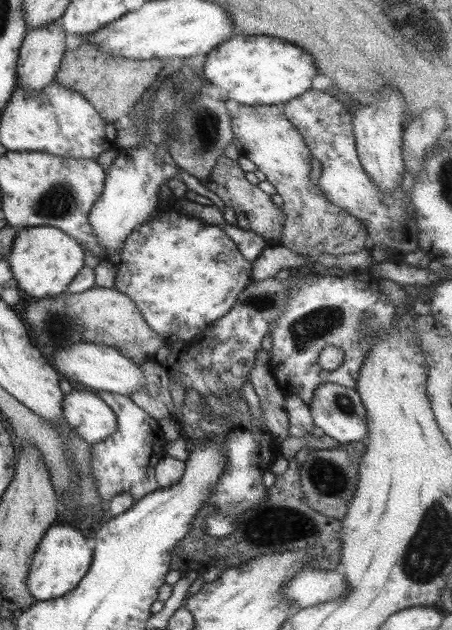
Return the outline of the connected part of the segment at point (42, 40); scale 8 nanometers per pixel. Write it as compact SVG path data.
M59 19L27 30L19 49L16 86L38 90L52 83L68 50L65 39L66 32Z

